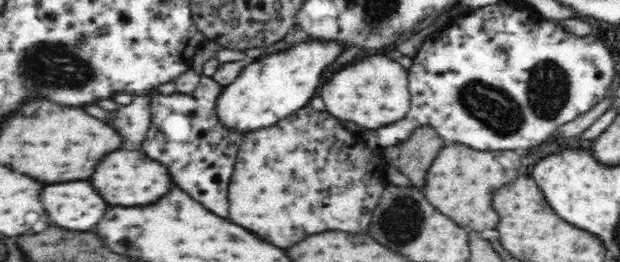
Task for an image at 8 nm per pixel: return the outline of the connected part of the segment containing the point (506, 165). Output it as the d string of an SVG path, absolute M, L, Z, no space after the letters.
M446 144L426 175L428 183L425 180L422 193L426 193L428 201L444 215L454 219L470 219L466 221L468 227L486 231L498 225L498 215L494 215L494 207L490 207L494 191L506 183L512 183L518 177L518 169L520 155L516 151L474 151L474 148L462 144Z

